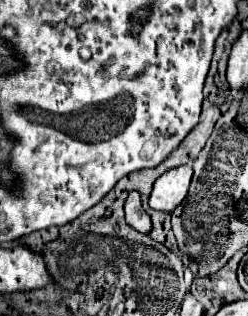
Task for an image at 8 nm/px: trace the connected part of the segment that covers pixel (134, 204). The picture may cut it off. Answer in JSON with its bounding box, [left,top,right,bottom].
[124,193,152,233]

